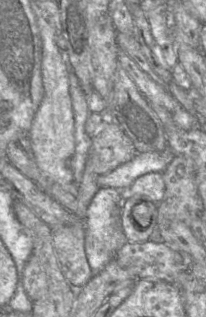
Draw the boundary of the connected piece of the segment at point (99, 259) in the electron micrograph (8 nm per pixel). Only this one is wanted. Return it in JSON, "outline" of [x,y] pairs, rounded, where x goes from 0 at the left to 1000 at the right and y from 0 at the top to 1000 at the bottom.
{"outline":[[[485,593],[403,685],[413,792],[451,871],[505,849],[597,773],[626,767],[563,694],[583,640],[592,628],[578,599]]]}

